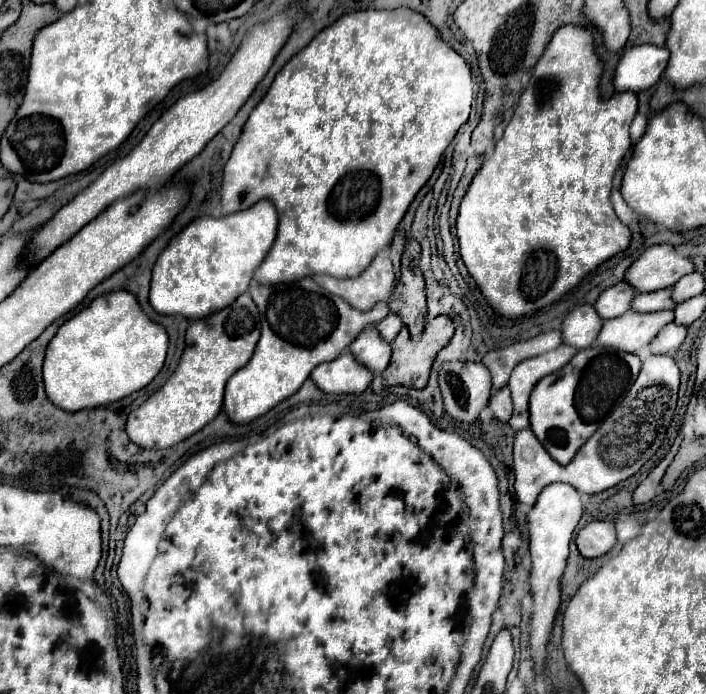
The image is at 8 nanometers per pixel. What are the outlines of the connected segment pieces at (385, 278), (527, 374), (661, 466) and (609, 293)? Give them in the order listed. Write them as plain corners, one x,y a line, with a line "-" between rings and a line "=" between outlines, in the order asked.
377,254
369,268
357,278
333,280
331,276
315,276
313,280
335,296
341,296
353,308
367,312
375,302
389,298
395,284
395,270
389,254
=
561,344
559,348
523,360
521,364
517,364
517,368
513,370
513,376
509,380
509,388
511,388
511,398
513,398
513,416
509,420
511,428
515,430
523,430
529,428
529,396
533,392
533,388
537,386
537,382
543,376
549,376
557,370
561,370
565,364
569,364
569,360
577,354
577,348
569,348
567,344
=
669,452
669,454
665,456
665,460
661,460
661,462
653,468
653,472
637,486
637,490
633,492
633,502
635,502
635,504
645,504
645,502
649,502
649,500
655,496
655,490
657,490
661,478
663,478
667,466
669,466
671,460
673,460
673,454
675,454
675,452
=
619,282
619,284
607,288
605,292
601,292
601,296
595,302
597,314
605,320
617,318
631,310
633,298
635,298
635,290
627,282

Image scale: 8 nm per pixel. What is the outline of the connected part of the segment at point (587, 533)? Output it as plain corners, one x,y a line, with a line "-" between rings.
595,520
583,526
577,534
577,548
585,558
599,558
607,554
617,542
615,524
611,520

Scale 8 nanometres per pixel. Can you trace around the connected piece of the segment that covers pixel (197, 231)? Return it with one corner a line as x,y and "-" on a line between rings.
257,204
257,208
233,216
195,218
159,254
153,266
149,304
159,314
181,314
189,320
199,320
227,308
249,288
255,268
275,240
275,232
277,212
273,204

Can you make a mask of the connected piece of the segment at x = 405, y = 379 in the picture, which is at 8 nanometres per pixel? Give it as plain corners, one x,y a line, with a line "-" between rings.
437,316
435,320
431,320
429,324
425,324
425,330
421,334
421,338
413,340
407,332
407,328
403,326
403,330
397,334
397,338
393,340
393,354
391,354
391,362
389,366
377,374
371,382
371,388
373,392
381,392
383,388
389,388
389,386
407,386
411,388
415,384
415,388
425,388
427,380
429,380
429,372
431,372
431,366
435,362
435,356
441,348
445,348
449,344
449,340
453,338
453,322
449,320
449,316

